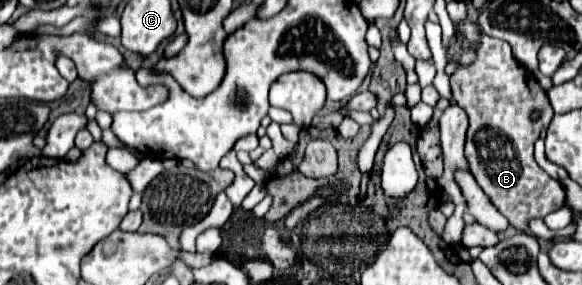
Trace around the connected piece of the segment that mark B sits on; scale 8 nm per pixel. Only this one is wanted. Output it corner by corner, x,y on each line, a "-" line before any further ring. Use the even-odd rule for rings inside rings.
464,21
464,47
478,41
478,57
470,67
460,67
452,77
454,101
468,115
468,139
466,139
466,159
470,161
470,171
488,195
490,203
510,221
518,231
528,229
528,221
534,217
546,217
548,213
560,209
566,203
564,187
552,179
534,161
534,143
540,131
546,129
554,117
548,93
538,85
532,71
514,59
508,43
502,39
488,39
470,21
-
538,109
542,115
538,121
530,119
530,113

